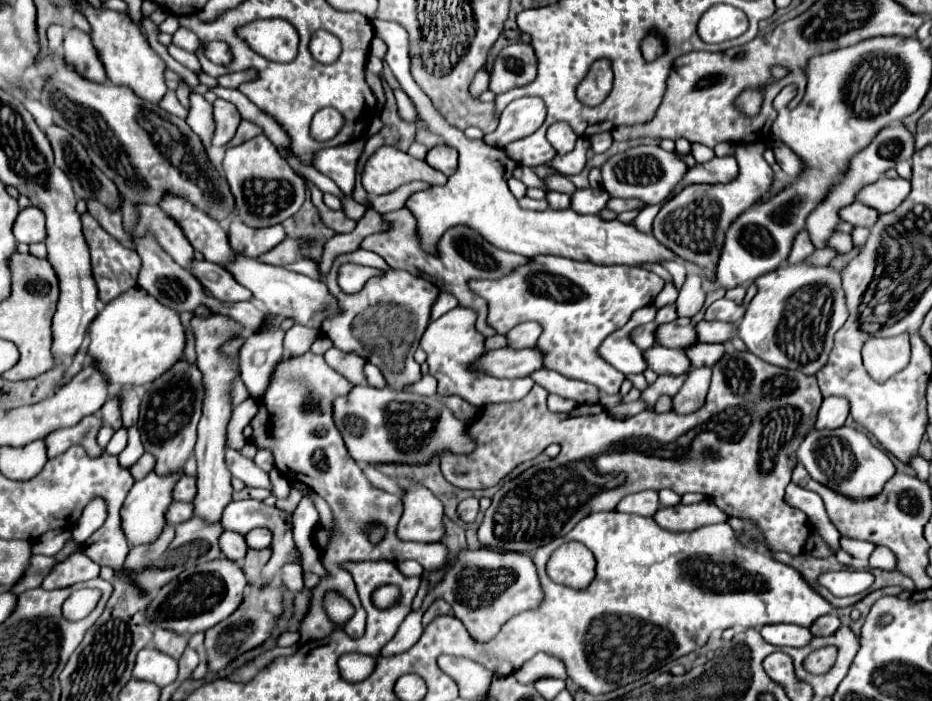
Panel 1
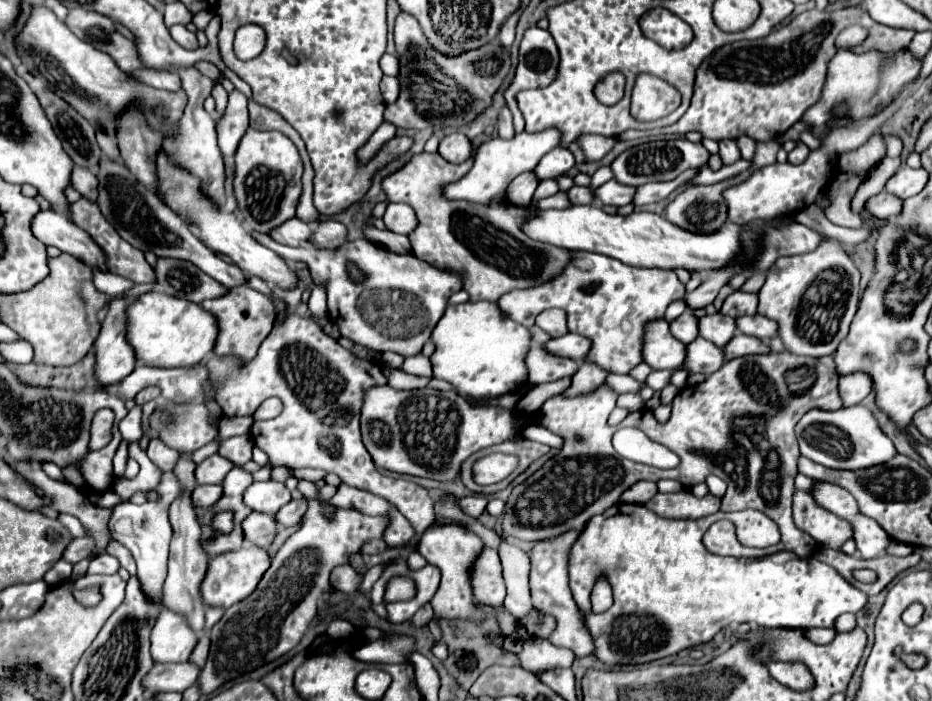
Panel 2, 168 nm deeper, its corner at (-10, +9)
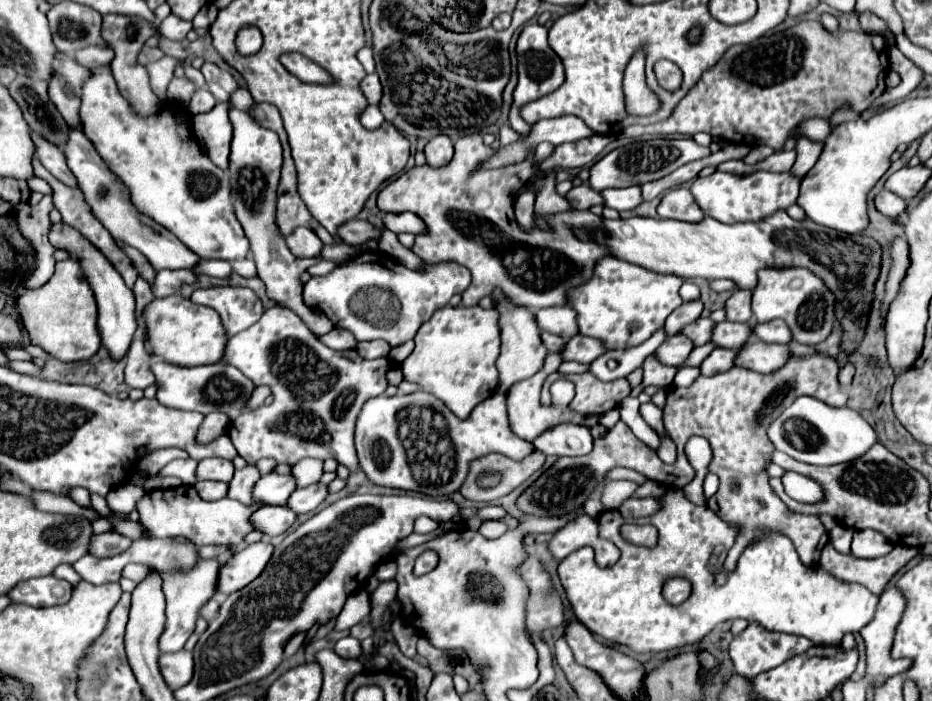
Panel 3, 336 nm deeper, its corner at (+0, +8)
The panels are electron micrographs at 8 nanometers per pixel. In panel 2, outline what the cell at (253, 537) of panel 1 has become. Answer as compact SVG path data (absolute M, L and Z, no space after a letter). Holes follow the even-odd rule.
M292 500L292 502L290 502L288 506L284 506L274 518L276 518L276 522L278 522L280 526L286 526L286 528L290 528L290 526L298 526L298 522L300 522L304 510L306 510L306 502Z

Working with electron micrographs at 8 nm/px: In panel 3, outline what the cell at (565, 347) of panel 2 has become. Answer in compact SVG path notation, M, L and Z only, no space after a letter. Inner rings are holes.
M574 335L572 339L568 339L562 357L564 361L578 361L578 363L592 363L594 359L598 359L600 355L604 355L608 349L604 349L604 345L598 339L592 337L584 337L584 335Z

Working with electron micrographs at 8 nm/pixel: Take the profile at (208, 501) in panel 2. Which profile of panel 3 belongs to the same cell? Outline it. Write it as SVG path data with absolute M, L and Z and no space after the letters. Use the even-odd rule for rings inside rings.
M198 481L194 487L200 493L200 497L206 501L224 499L228 493L228 483L220 483L220 481Z

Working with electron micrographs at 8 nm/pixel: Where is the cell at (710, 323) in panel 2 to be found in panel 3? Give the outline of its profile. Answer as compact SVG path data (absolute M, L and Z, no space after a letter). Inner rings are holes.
M730 321L718 323L714 327L712 343L726 349L744 347L744 343L748 343L752 337L752 327L754 327L752 323L730 323Z

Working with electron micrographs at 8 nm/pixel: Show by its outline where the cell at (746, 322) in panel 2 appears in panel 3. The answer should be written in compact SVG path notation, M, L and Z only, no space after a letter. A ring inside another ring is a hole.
M774 319L754 325L754 337L764 343L790 343L792 331L788 331L788 325L782 319Z

